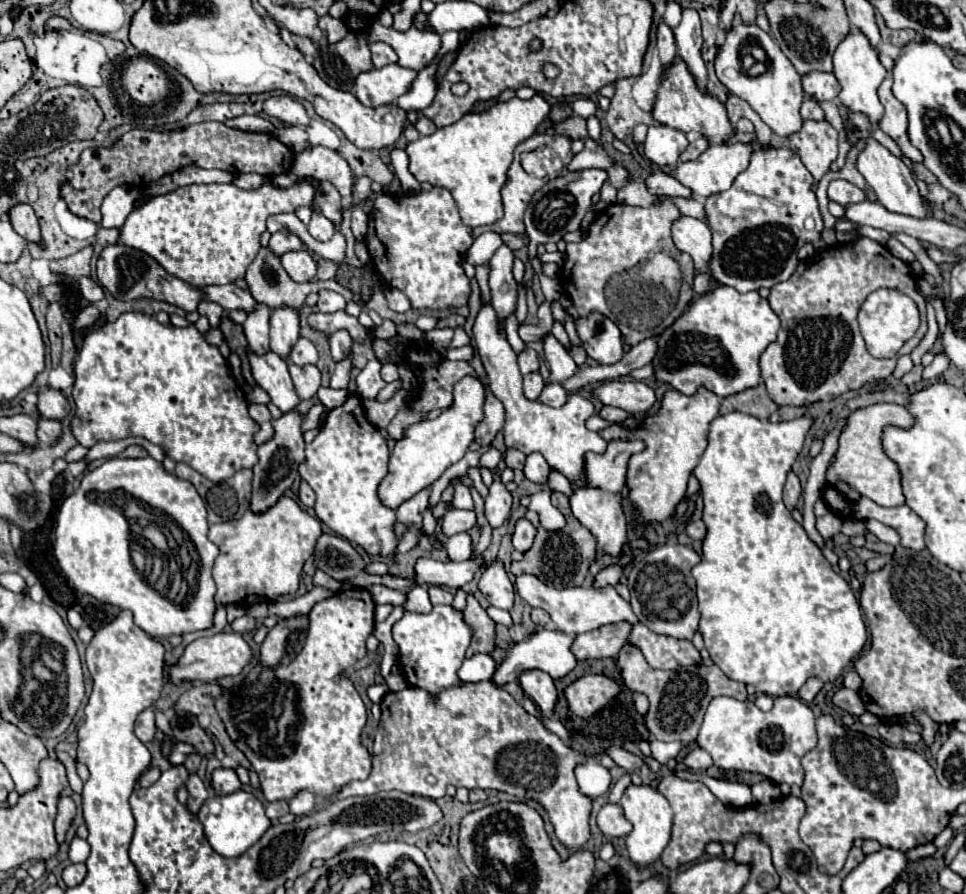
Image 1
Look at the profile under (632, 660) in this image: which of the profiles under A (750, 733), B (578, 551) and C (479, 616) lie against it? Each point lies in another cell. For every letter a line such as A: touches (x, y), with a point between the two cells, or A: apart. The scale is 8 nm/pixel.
A: touches (708, 706)
B: apart
C: apart

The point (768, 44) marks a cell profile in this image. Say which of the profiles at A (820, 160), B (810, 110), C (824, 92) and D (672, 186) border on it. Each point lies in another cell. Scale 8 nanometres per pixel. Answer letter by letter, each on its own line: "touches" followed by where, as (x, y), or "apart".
A: touches (797, 131)
B: touches (800, 108)
C: touches (802, 86)
D: apart

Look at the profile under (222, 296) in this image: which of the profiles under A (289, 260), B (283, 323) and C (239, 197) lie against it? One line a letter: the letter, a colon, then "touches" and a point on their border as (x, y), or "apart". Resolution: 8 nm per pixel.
A: apart
B: apart
C: touches (216, 284)

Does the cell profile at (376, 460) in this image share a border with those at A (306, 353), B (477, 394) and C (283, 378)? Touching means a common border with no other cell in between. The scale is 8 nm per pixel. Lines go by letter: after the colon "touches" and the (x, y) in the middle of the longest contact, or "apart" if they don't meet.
A: apart
B: touches (379, 485)
C: apart

